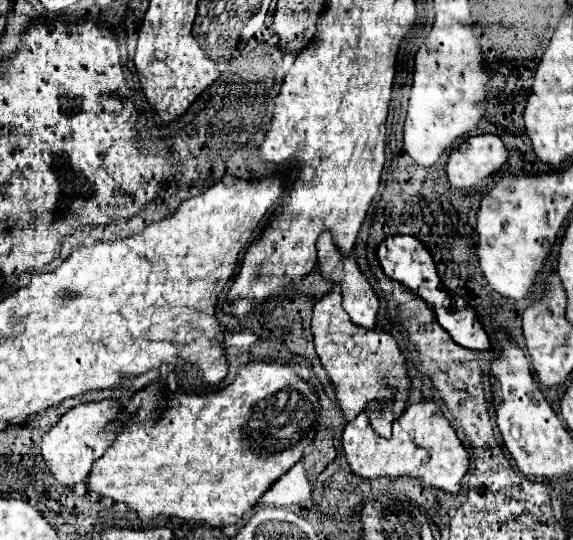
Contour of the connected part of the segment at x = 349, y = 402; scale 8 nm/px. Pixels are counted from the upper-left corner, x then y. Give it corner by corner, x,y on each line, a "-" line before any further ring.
331,288
331,292
325,298
315,302
311,330
315,352
335,388
337,406
343,414
343,420
355,420
361,412
367,410
371,402
385,402
389,414
369,414
369,424
377,436
389,438
391,424
405,410
409,398
409,376
405,368
405,358
399,352
393,336
377,328
355,328
355,324
351,324
347,312
343,310
339,292
335,292
335,288

